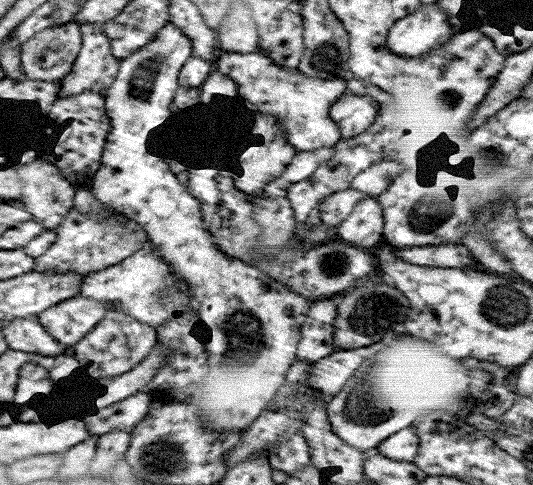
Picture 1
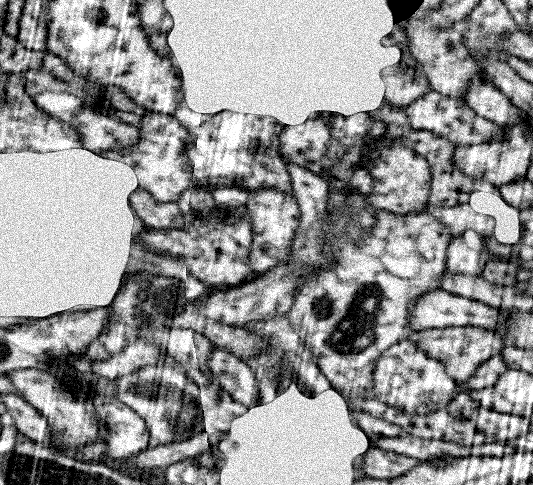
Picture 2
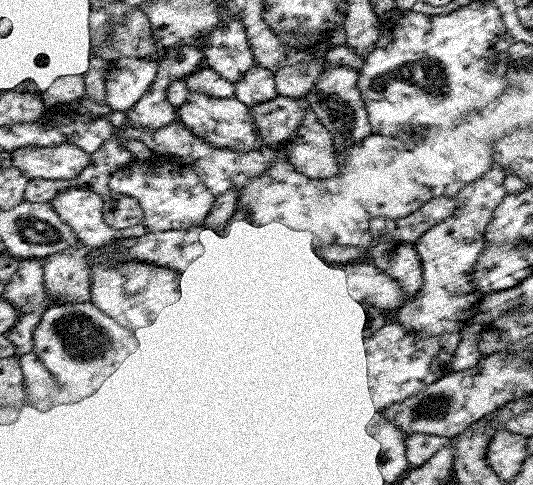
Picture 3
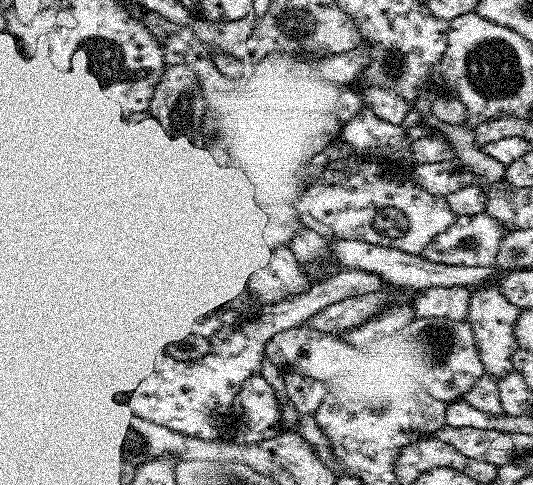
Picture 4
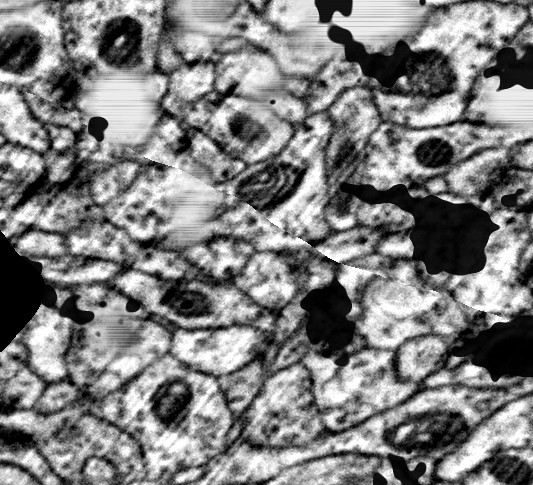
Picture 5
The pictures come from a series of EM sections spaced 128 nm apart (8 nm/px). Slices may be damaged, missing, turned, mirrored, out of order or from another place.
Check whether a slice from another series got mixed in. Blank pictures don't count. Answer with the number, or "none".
none

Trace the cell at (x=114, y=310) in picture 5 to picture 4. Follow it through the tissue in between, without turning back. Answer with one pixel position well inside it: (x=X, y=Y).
(x=449, y=303)

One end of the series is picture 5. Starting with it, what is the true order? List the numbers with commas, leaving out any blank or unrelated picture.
5, 4, 3, 2, 1

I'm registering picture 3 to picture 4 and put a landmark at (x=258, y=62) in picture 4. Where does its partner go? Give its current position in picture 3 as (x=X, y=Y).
(x=259, y=52)

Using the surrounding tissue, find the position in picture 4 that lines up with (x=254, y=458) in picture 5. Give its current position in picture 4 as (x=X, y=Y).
(x=289, y=467)

